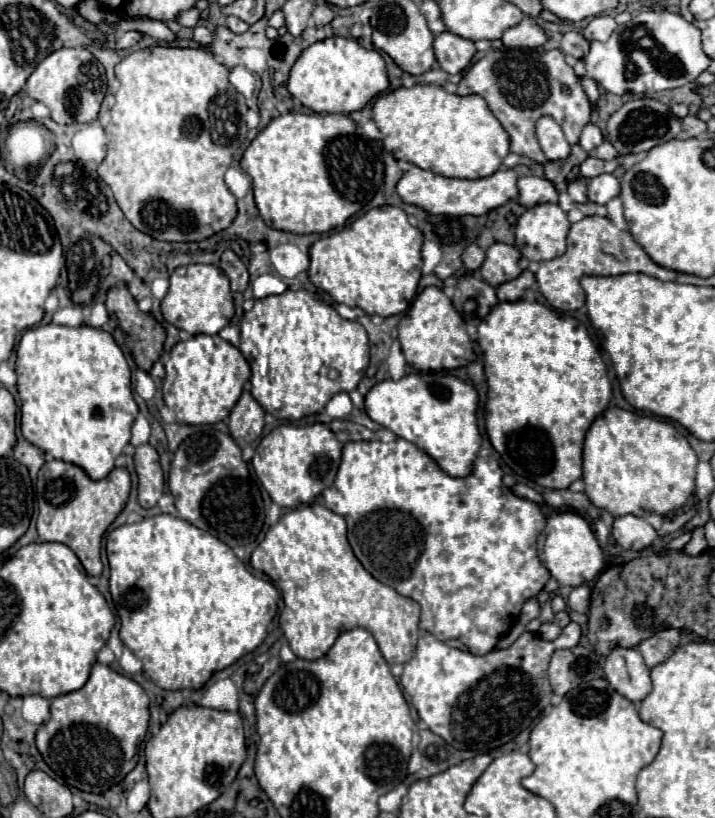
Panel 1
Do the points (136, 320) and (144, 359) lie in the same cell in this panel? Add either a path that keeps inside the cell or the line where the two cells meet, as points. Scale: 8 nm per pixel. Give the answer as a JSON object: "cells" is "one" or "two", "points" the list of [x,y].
{"cells":"one","points":[[147,323]]}

